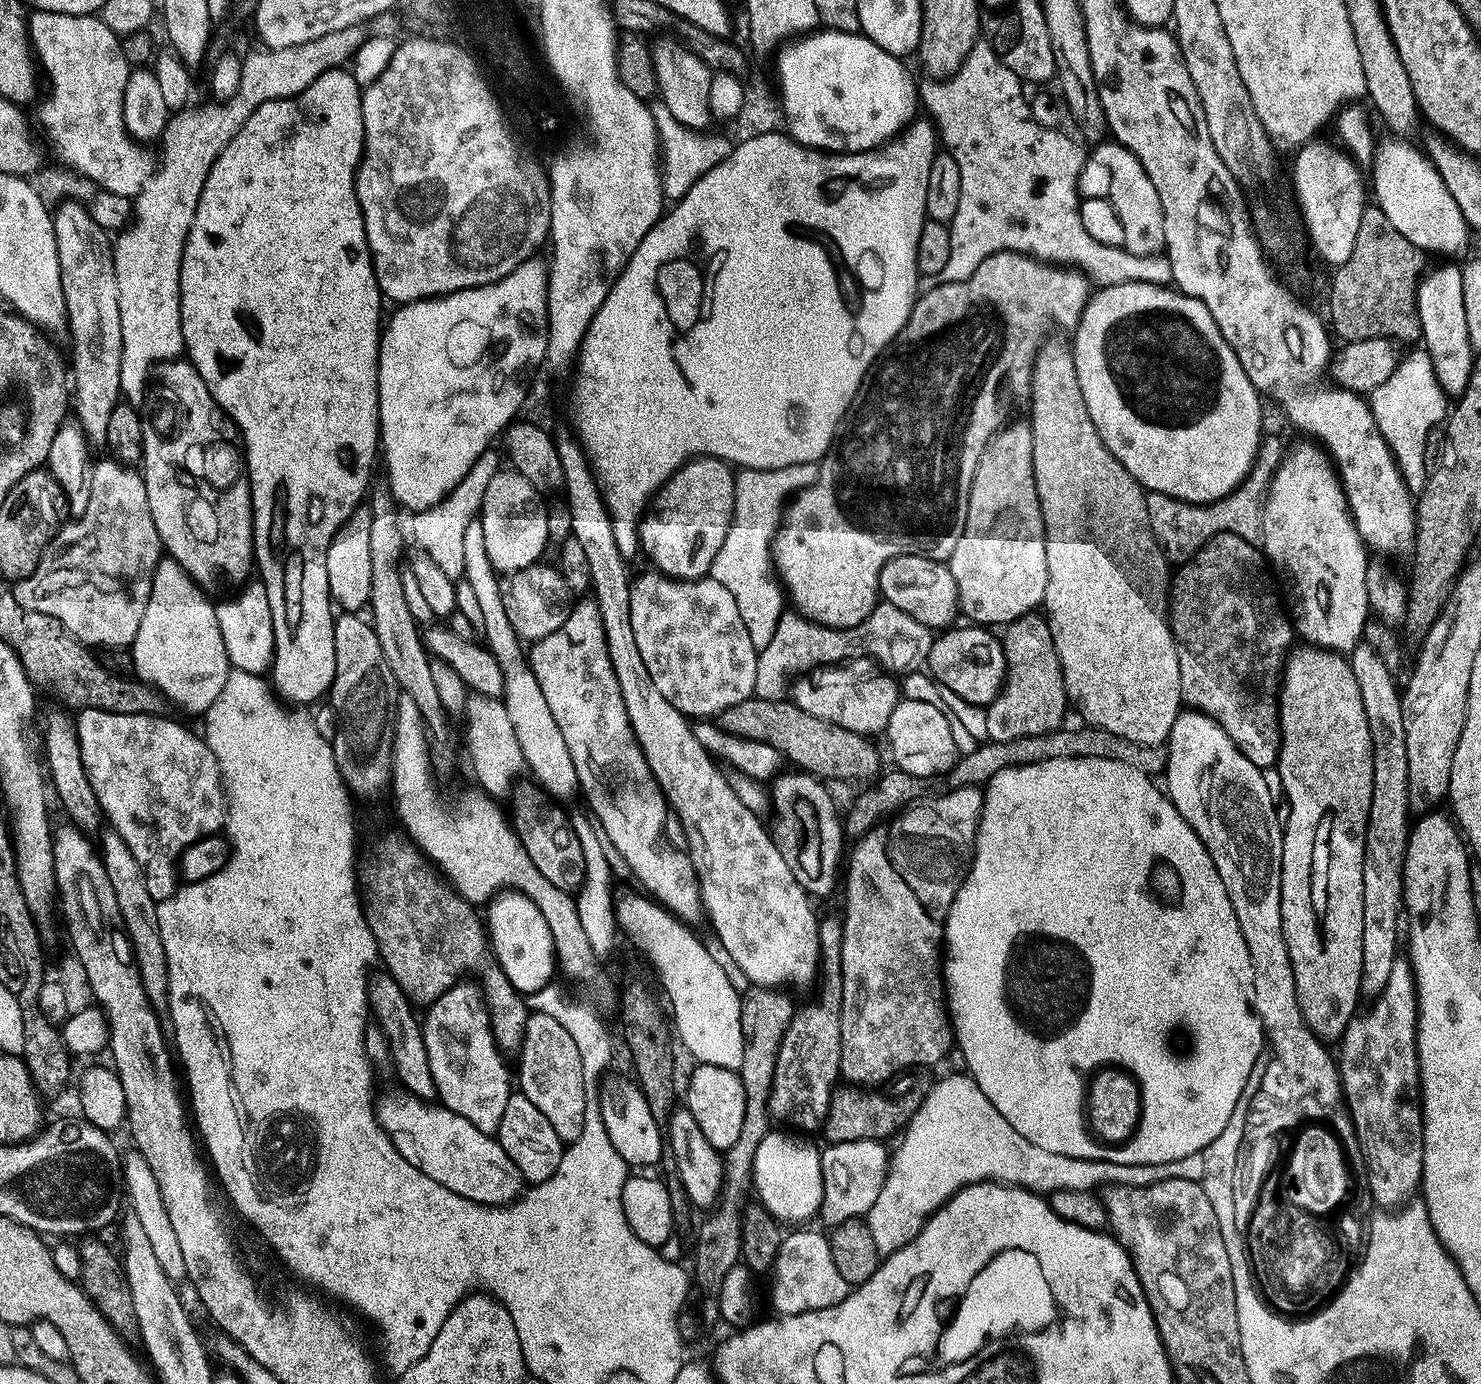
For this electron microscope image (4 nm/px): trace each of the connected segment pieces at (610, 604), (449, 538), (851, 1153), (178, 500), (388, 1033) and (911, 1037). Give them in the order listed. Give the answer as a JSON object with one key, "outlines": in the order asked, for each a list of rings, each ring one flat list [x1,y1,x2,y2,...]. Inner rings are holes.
{"outlines":[[[569,436,559,437,556,449,558,458,562,458,562,492,563,495,568,495,566,503,572,519,572,535,578,538,578,542,582,542,582,550,586,550,588,572,592,575,591,591,600,605,606,646,618,678,618,686,622,690,622,700,626,702,626,714,636,741,640,743,642,754,658,786,663,790,671,811,679,816,689,845,695,846,700,840,698,879,700,901,704,904,706,920,712,923,725,954,740,967,740,972,746,979,752,980,748,982,753,985,774,988,788,986,784,985,788,983,808,984,812,979,815,981,820,972,820,920,812,909,813,901,794,878,790,866,786,866,786,858,782,858,782,850,778,850,773,842,772,833,765,821,763,824,757,813,742,806,742,798,738,798,738,794,732,789,729,777,724,777,725,769,696,740,689,717,666,702,665,696,654,686,650,670,646,670,646,662,642,662,642,654,638,654,638,642,634,642,634,626,630,626,630,575,628,576,628,568,624,565,627,563,616,545,612,515,604,504,604,493,600,490,596,473,592,471,579,439]],[[492,450,482,453,478,462,470,466,466,478,462,478,462,482,458,482,458,486,454,486,454,490,442,502,411,517,410,536,411,539,412,536,416,539,415,547,421,552,427,552,429,558,438,562,442,571,453,578,464,575,466,526,478,516,486,486,490,486,490,478,494,478,494,474,501,467,500,460,494,453]],[[877,1140,831,1143,826,1147,820,1154,823,1198,818,1216,828,1224,827,1227,833,1228,849,1219,865,1217,873,1208,879,1191,885,1185,890,1154,886,1152,886,1146]],[[177,358,174,360,165,360,163,364,156,365,154,369,154,384,156,388,156,404,160,409,152,416,144,426,144,443,142,445,142,475,145,482,147,501,150,502,151,517,154,518,155,529,158,530,158,536,161,538,163,551,186,574,199,588,203,588,205,593,220,592,224,584,236,584,240,586,249,579,248,571,251,573,254,568,253,557,253,538,252,538,252,485,248,482,248,470,245,457,242,455,242,432,233,420,224,413,219,402,215,400,206,382,202,382,202,374,192,365,191,360,187,358]],[[373,971,368,978,368,1006,375,1027,379,1028,381,1036,388,1043,390,1065,401,1080,403,1089,412,1093,420,1100,429,1102,437,1099,434,1086,434,1074,430,1074,430,1058,426,1058,424,1045,424,1030,418,1016,415,1016,414,1006,402,990,402,986,387,971]],[[877,826,871,828,866,835,859,837,855,841,856,844,851,845,850,851,846,856,846,875,842,880,842,892,844,888,844,912,842,911,842,923,844,929,842,930,842,1002,840,1003,840,1074,841,1077,849,1085,852,1086,880,1086,880,1083,883,1080,888,1080,891,1076,896,1076,899,1072,907,1073,909,1070,915,1070,921,1066,933,1066,932,1064,936,1064,940,1059,943,1058,944,1055,947,1054,948,1051,953,1051,954,1048,954,1033,952,1031,952,1018,948,1010,948,1001,946,999,946,989,944,986,944,978,942,975,942,924,941,921,935,920,934,918,930,918,930,914,926,914,926,910,922,910,922,902,918,902,918,898,914,895,914,890,910,890,910,886,906,886,906,878,902,878,902,874,898,874,898,870,894,870,894,862,890,862,890,854,888,853,888,830,887,827]]]}

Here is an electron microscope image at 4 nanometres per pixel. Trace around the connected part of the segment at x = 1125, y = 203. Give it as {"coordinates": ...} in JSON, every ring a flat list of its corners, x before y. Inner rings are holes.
{"coordinates":[[1100,142,1095,148,1097,162,1108,171,1108,200,1124,231,1122,247,1135,256,1157,255,1164,248,1164,215,1162,202,1158,202,1158,190,1154,190,1154,182,1150,182,1150,174,1142,170,1142,162,1138,162,1136,155,1121,144]]}

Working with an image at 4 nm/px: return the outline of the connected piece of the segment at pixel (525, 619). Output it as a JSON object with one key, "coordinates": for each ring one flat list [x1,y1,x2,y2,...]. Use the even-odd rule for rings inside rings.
{"coordinates":[[544,562,531,564,518,572,509,575,508,584,505,583,502,591,502,598,506,614,515,632,521,641,535,642,542,637,548,637,556,633,568,620,572,609,572,594,561,576,557,567,544,565],[548,592,552,592,550,600,546,598],[540,596,540,598,538,598],[540,610,540,612,536,612]]}

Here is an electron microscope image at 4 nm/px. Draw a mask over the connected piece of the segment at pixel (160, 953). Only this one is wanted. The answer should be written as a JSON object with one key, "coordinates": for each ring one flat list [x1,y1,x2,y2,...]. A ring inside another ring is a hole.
{"coordinates":[[104,830,99,833,98,855,104,863,106,878,110,878,110,887,114,889,114,898,118,898,118,914,128,940,132,944,132,954,136,957,136,965,142,978,142,986,146,990,152,1007,164,1010,168,1007,168,967,166,966,166,950,162,950,162,938,158,922,158,901,150,898,150,890,146,890,146,878,142,878,142,866,130,854,130,846,122,842,117,832]]}

